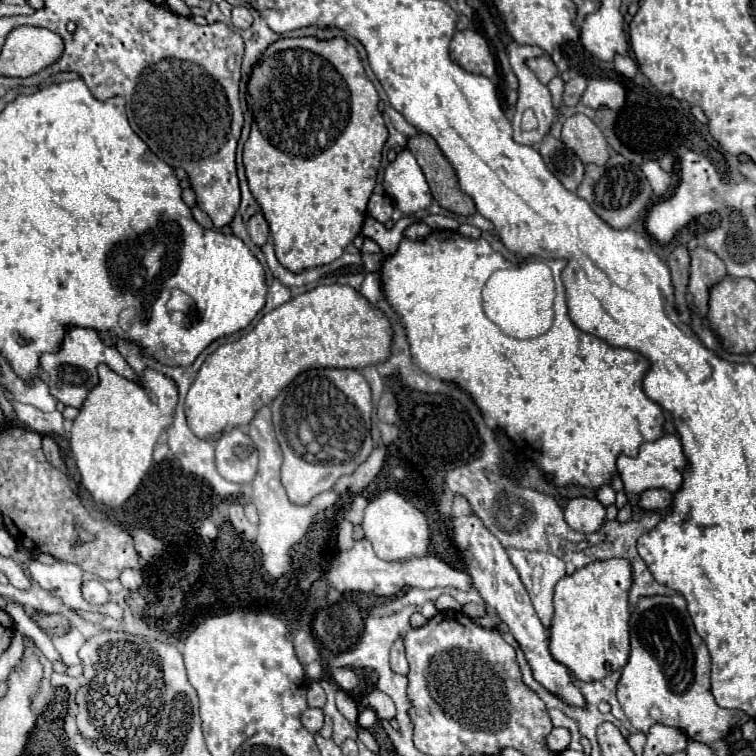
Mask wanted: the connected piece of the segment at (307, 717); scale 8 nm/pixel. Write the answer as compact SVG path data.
M308 707L308 709L302 713L300 721L302 721L302 725L304 725L310 733L318 733L318 731L322 729L322 725L324 725L322 709L312 709L312 707Z

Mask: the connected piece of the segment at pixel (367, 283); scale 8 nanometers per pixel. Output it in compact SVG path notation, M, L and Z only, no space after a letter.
M368 273L362 287L360 287L360 293L370 301L370 303L376 303L380 297L382 297L382 285L380 285L380 275L378 273Z

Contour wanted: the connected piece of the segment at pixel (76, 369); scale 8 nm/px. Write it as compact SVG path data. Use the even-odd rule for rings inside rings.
M68 327L66 335L60 343L60 349L56 353L40 355L40 367L46 375L52 397L56 397L64 405L72 405L72 407L80 407L82 401L86 399L88 389L98 383L98 373L96 373L98 363L106 363L110 369L114 369L116 373L120 373L128 379L134 379L134 381L138 379L138 375L124 361L124 357L114 347L106 347L94 329L86 329L86 327Z

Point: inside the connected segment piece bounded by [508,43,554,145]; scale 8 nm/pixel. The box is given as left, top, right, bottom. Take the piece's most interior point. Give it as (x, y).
(532, 94)

